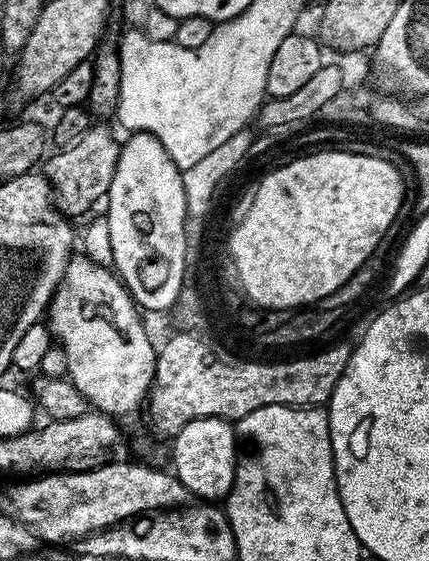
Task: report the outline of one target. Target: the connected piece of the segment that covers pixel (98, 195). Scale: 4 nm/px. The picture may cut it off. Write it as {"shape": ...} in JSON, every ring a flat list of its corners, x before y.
{"shape":[[98,124,95,125,91,130,88,132,84,132,84,136,80,136,80,140,76,140,76,144,72,144,72,148,64,148,63,150,60,149,55,149,53,151,54,155,47,157,44,162,44,166,46,164,46,170,44,169,44,177,47,182,50,184,51,191,54,195,54,205,57,206,58,210,60,211,61,214,66,215,67,218,71,220,77,220,78,217,81,216,81,214,86,214,89,215,91,211,89,212,90,209,93,208,94,205,101,203,103,199,106,197,106,193,110,191,110,185,112,184,112,176,116,172,116,160,118,159,118,151,120,149,120,142,119,139,114,139,112,135,109,134,108,131,105,130,104,127,105,125]]}

